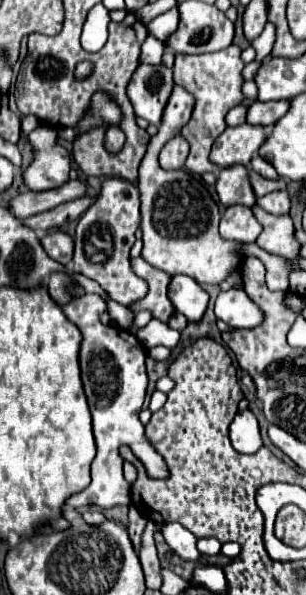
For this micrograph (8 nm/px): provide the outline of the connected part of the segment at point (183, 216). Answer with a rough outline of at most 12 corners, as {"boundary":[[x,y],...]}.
{"boundary":[[175,86],[139,168],[141,256],[219,286],[241,272],[219,204],[157,154],[189,122]]}

